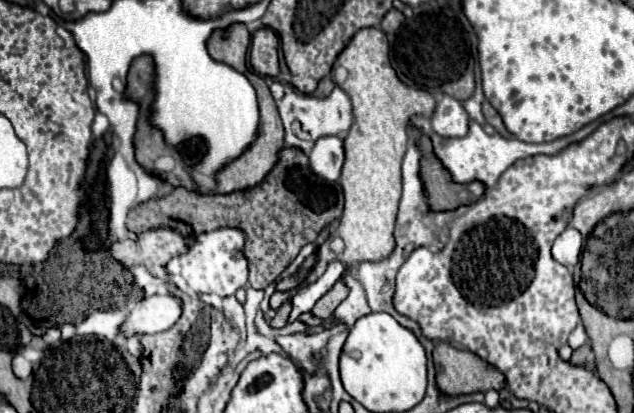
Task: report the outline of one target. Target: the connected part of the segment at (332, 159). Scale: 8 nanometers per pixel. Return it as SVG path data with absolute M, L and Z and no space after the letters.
M325 137L319 139L309 153L309 167L311 173L333 183L341 175L341 165L345 159L345 151L341 147L341 139L337 137Z

